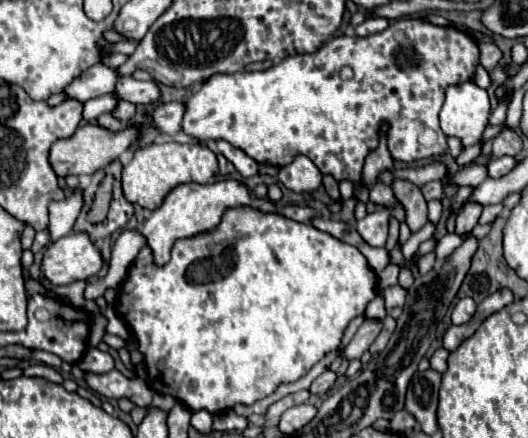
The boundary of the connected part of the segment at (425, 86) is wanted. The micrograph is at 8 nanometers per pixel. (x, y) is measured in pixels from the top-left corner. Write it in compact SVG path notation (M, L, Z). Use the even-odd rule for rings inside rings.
M401 18L395 20L393 24L389 24L387 30L379 32L379 34L371 34L365 38L359 36L335 36L331 38L327 44L323 44L323 48L319 48L313 54L299 54L299 56L289 56L285 60L281 60L277 66L271 66L263 72L235 72L235 74L219 74L213 76L211 80L207 80L207 84L201 86L201 90L197 94L193 94L185 106L185 116L183 116L183 130L199 140L227 140L229 144L235 144L237 148L243 148L255 162L259 164L271 164L281 168L283 164L291 164L291 160L297 154L305 154L309 156L315 166L321 170L321 174L331 174L337 182L349 180L353 184L357 184L361 180L361 170L365 164L365 158L377 150L379 146L379 124L381 122L389 122L391 130L389 130L389 140L387 140L387 148L393 160L397 162L417 162L417 160L425 160L425 158L433 158L433 156L443 156L447 154L447 136L441 132L439 128L439 110L443 106L445 100L445 90L449 86L455 84L463 84L469 80L475 80L475 70L479 66L479 44L475 42L475 38L467 32L461 32L453 26L435 26L427 20L421 18ZM349 66L353 70L353 78L343 80L341 78L341 68Z

